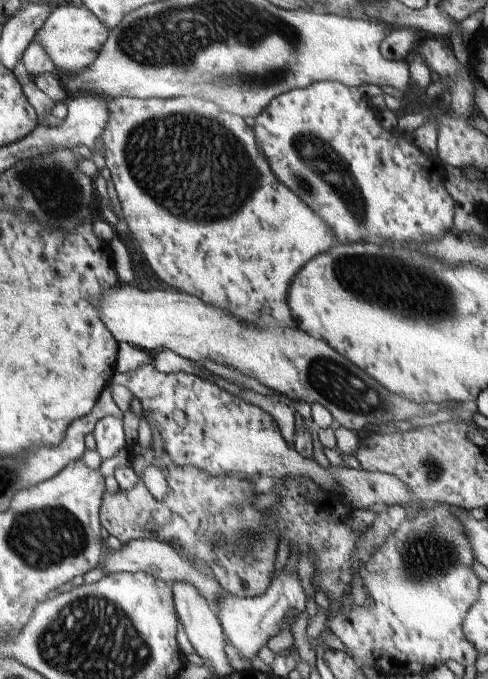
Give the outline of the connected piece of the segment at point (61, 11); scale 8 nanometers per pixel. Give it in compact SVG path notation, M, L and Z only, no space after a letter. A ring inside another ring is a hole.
M74 2L59 6L46 19L43 27L36 33L34 39L42 43L43 49L52 57L59 76L75 73L87 68L102 52L110 30L92 11Z

